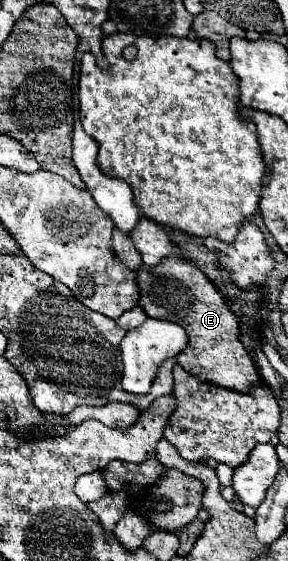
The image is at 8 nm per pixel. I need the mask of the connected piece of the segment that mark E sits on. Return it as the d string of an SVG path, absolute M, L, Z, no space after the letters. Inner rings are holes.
M168 256L154 268L142 266L138 270L138 286L140 306L148 316L176 322L186 330L190 348L178 356L178 362L186 372L198 376L200 382L210 382L236 392L246 392L260 382L258 368L242 346L236 314L230 310L216 286L202 276L202 270L180 256Z

